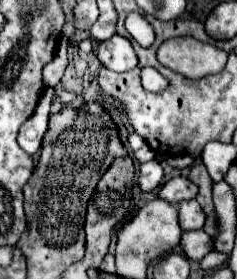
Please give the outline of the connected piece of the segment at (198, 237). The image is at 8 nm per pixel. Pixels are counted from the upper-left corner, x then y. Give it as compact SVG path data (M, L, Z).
M203 230L183 232L181 248L183 248L183 254L185 254L189 260L199 262L205 254L209 254L209 252L213 250L213 242L211 242L211 238L209 238Z

